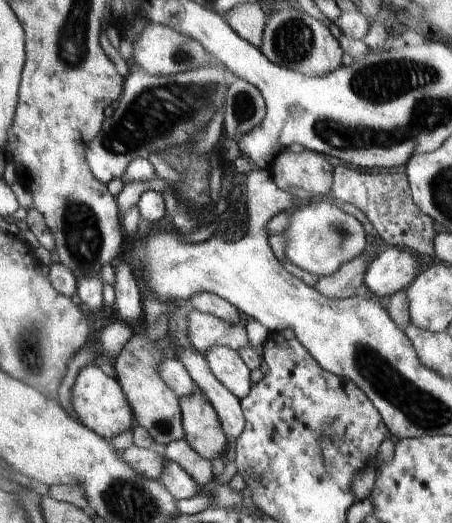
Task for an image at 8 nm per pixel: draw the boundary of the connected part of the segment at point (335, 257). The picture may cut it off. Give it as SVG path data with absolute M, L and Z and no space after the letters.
M323 195L316 196L309 204L287 211L290 225L283 233L286 237L286 265L300 267L312 275L328 276L364 253L366 233L362 223L352 214L342 211L338 204L337 200Z

